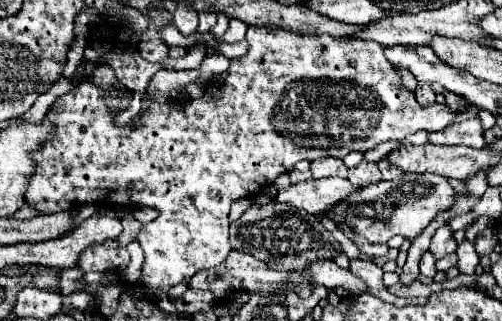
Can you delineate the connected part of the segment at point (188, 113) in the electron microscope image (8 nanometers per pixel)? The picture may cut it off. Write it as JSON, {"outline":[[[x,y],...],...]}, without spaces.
{"outline":[[[247,29],[247,41],[249,41],[249,51],[243,57],[231,59],[231,69],[225,71],[225,77],[219,77],[213,83],[207,83],[203,87],[203,95],[199,99],[173,99],[167,103],[157,103],[157,101],[149,101],[149,107],[137,117],[137,121],[129,121],[127,125],[117,125],[115,123],[115,113],[107,107],[107,97],[111,95],[135,95],[131,89],[123,87],[119,83],[119,79],[115,77],[115,71],[111,69],[111,65],[103,63],[97,65],[97,69],[93,71],[93,75],[89,79],[85,79],[83,83],[79,83],[71,93],[59,97],[55,101],[55,105],[61,105],[61,109],[57,113],[53,113],[53,121],[57,121],[57,137],[49,143],[43,145],[43,149],[35,155],[33,159],[37,163],[35,175],[29,181],[27,194],[25,195],[25,203],[29,207],[33,207],[39,213],[55,213],[55,211],[71,211],[77,209],[79,205],[95,205],[97,209],[105,209],[105,211],[117,211],[117,209],[133,209],[137,205],[145,205],[151,209],[159,211],[159,217],[153,223],[147,223],[145,229],[141,229],[137,241],[141,243],[143,251],[145,251],[145,263],[143,263],[143,283],[151,289],[159,289],[159,291],[169,291],[171,287],[179,285],[179,283],[189,283],[191,277],[201,271],[201,269],[211,269],[217,267],[231,251],[229,245],[229,207],[233,201],[241,199],[241,197],[253,197],[255,193],[259,193],[263,187],[273,185],[273,181],[281,175],[281,173],[289,173],[297,161],[307,159],[307,161],[315,161],[319,157],[335,157],[335,159],[343,159],[345,155],[349,155],[351,151],[359,151],[365,153],[369,149],[373,149],[375,145],[383,143],[383,141],[403,141],[407,135],[413,135],[421,129],[427,131],[439,131],[445,125],[451,123],[451,119],[455,117],[455,111],[451,111],[447,105],[429,105],[429,107],[421,107],[415,101],[415,95],[411,91],[407,91],[403,87],[401,75],[399,71],[385,59],[383,55],[383,47],[375,41],[363,41],[363,39],[339,39],[339,37],[331,37],[331,35],[301,35],[301,33],[289,33],[289,31],[281,31],[281,29]]]}

